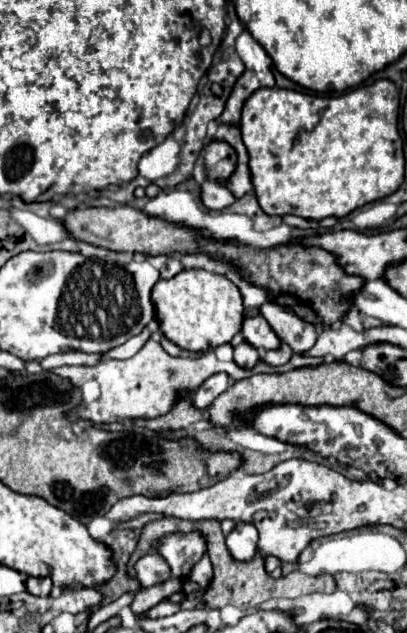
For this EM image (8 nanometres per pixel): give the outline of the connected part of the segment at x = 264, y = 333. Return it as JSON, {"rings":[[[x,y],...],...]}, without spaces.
{"rings":[[[255,316],[255,318],[245,318],[241,334],[245,338],[247,344],[255,346],[255,348],[265,348],[265,350],[277,350],[281,346],[279,336],[273,332],[273,328],[267,324],[267,320],[263,316]]]}

